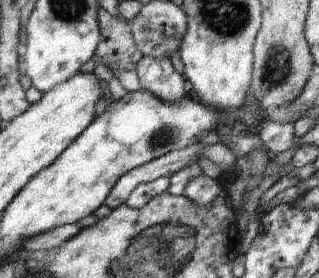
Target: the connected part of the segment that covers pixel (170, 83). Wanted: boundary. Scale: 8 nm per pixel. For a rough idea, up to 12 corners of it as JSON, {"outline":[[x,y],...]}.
{"outline":[[143,56],[136,72],[143,89],[164,102],[191,93],[170,58]]}

